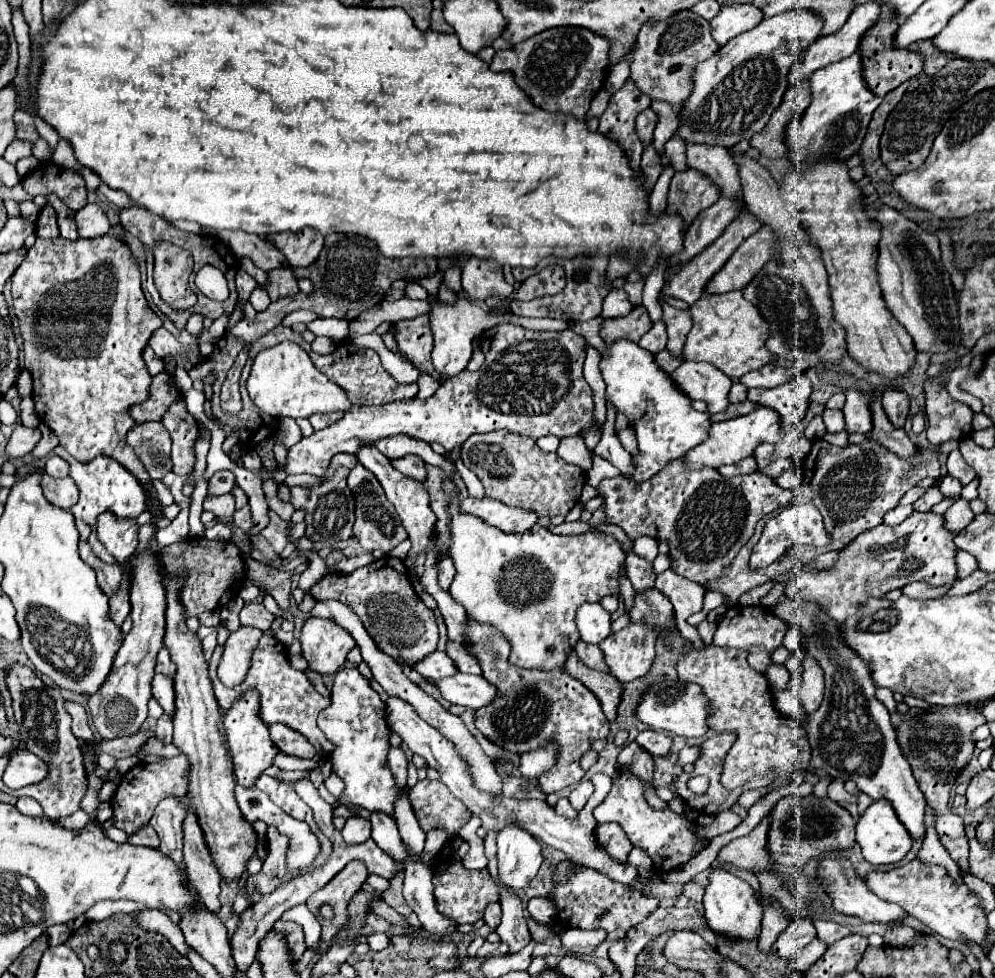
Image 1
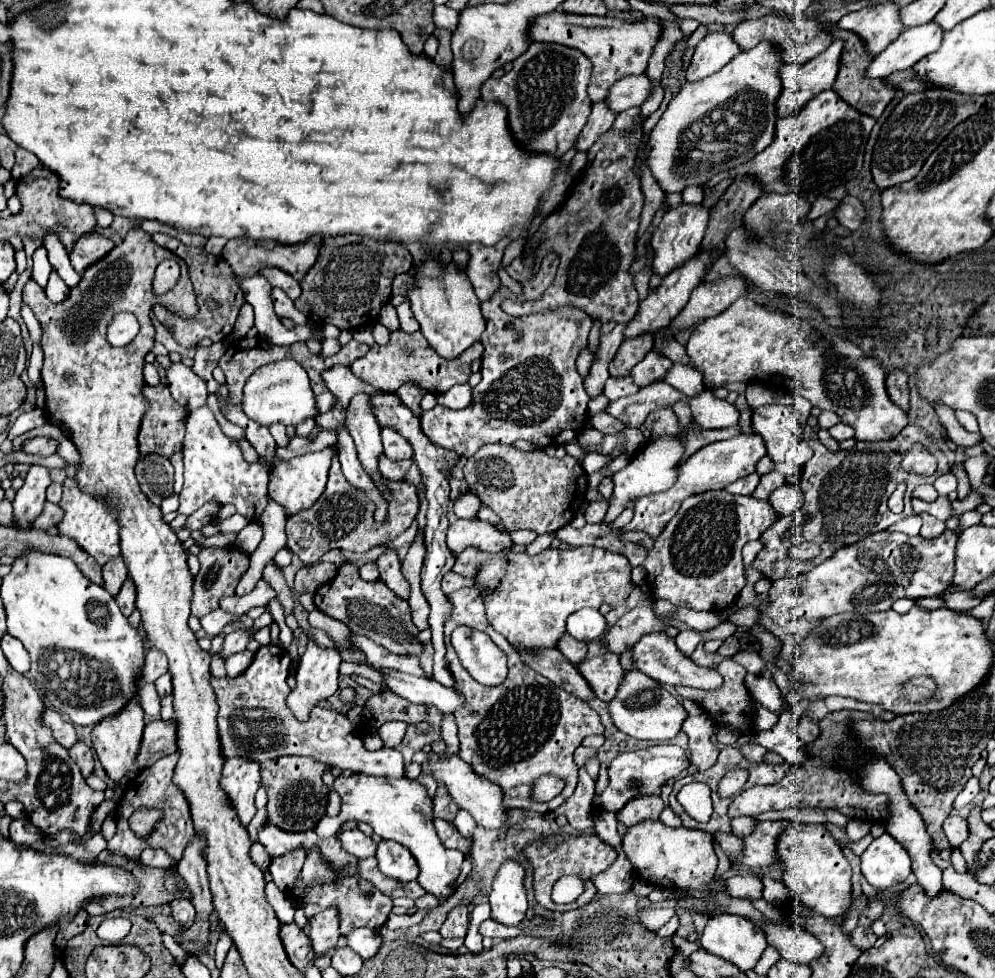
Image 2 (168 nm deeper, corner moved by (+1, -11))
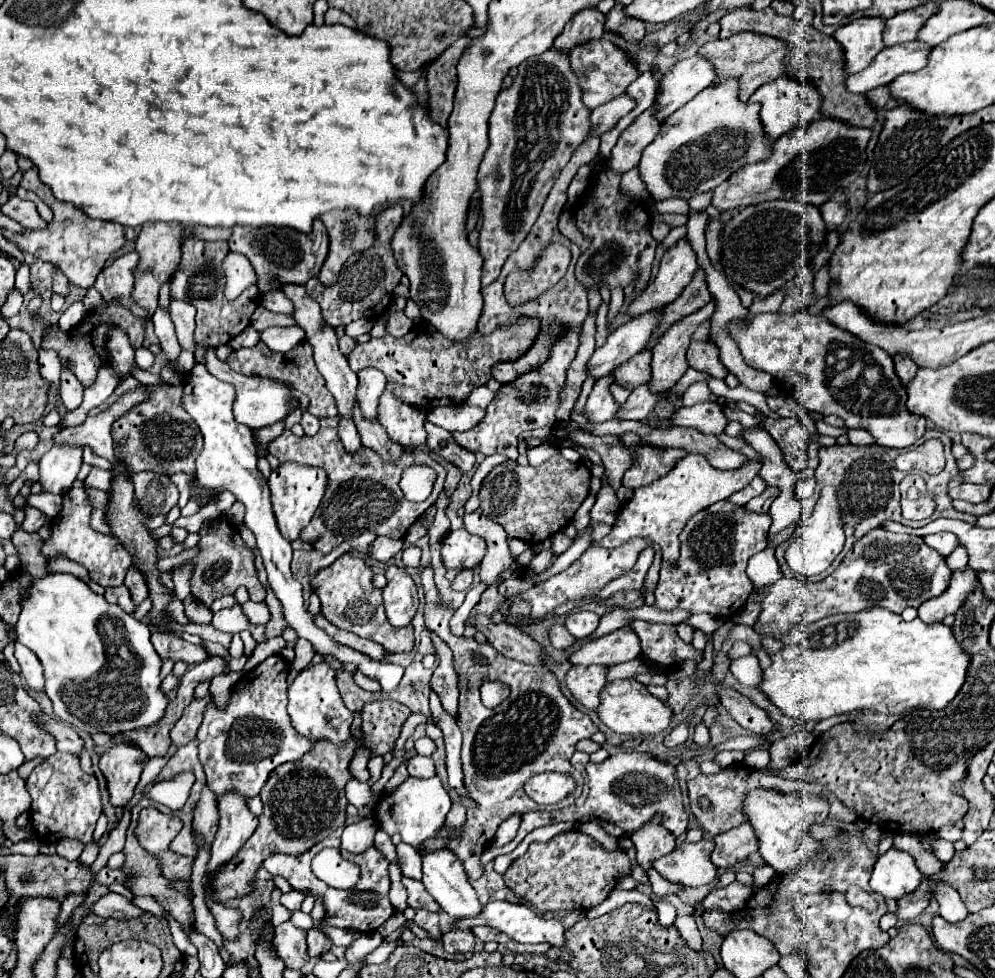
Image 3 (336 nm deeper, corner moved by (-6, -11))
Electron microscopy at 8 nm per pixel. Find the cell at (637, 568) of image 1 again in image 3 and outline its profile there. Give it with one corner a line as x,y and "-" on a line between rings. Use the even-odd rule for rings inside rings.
617,628
607,636
587,642
581,650
577,650
569,660
573,664
605,664
613,666
619,662
629,662
641,654
641,640
629,628

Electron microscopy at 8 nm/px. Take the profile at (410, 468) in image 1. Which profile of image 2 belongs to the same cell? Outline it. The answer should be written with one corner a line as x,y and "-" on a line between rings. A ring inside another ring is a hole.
386,456
378,458
378,470
390,480
404,480
410,464
412,464
410,460
396,460
394,462
394,460
388,460

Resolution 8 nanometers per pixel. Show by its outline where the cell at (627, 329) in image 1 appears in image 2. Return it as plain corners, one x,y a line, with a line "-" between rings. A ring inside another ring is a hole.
642,334
634,340
624,340
614,356
614,360
610,362
610,376
618,378
618,376
628,376
630,370
634,368
634,364
638,364
638,360
642,360
642,356
646,356
646,352
650,352
654,348
654,340
652,334

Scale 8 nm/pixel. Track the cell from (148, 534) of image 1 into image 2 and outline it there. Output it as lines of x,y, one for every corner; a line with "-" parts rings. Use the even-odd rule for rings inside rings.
130,578
124,582
120,594
116,596
116,602
122,608
124,616
130,616
132,610
136,608
136,588
134,588
134,582

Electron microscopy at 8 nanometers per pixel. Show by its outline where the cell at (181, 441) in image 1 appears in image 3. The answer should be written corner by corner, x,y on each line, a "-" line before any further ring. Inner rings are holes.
179,472
179,474
173,474
171,480
177,484
177,488
179,489
179,501
177,505
181,509
187,504
189,496
191,496
191,476

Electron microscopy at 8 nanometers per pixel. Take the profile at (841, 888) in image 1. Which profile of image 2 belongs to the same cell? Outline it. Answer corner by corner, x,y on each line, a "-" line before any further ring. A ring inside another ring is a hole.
792,824
788,826
776,844
778,862
782,864
784,884
812,910
836,918
852,908
852,884
850,862
844,858
842,848
830,836
822,824

